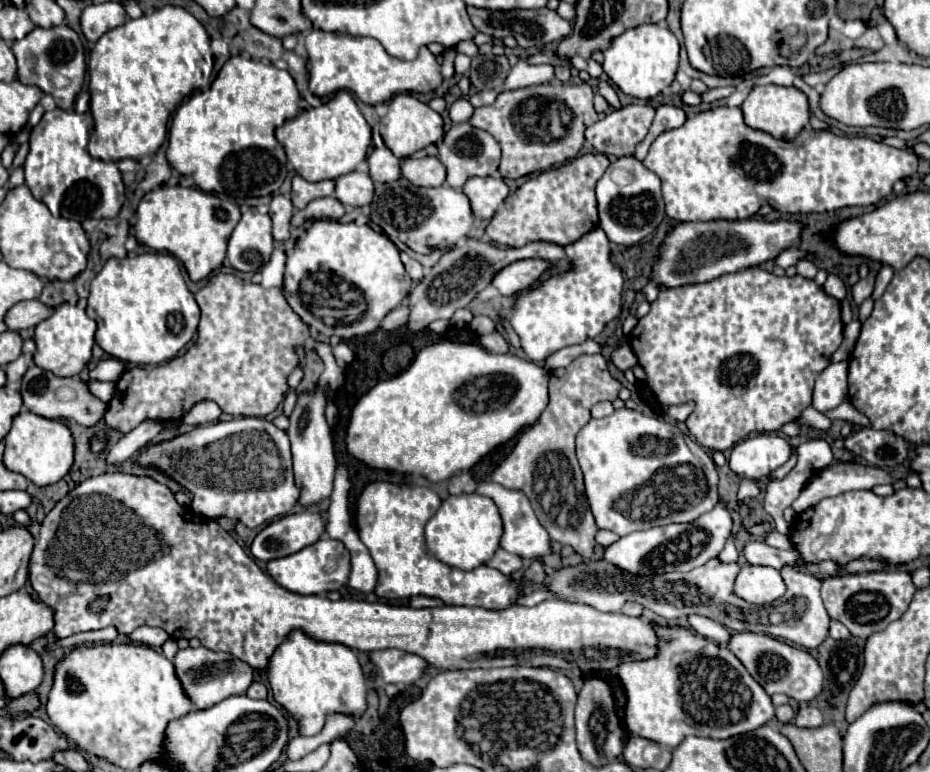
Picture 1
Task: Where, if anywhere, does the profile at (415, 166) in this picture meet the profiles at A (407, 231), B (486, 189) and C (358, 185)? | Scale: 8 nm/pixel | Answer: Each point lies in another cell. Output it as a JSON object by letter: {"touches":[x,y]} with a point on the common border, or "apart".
{"A":{"touches":[410,181]},"B":"apart","C":"apart"}

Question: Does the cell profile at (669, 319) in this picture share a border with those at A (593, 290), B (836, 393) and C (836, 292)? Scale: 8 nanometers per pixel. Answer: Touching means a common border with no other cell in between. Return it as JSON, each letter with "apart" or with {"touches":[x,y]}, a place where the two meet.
{"A":"apart","B":{"touches":[815,381]},"C":{"touches":[830,296]}}

